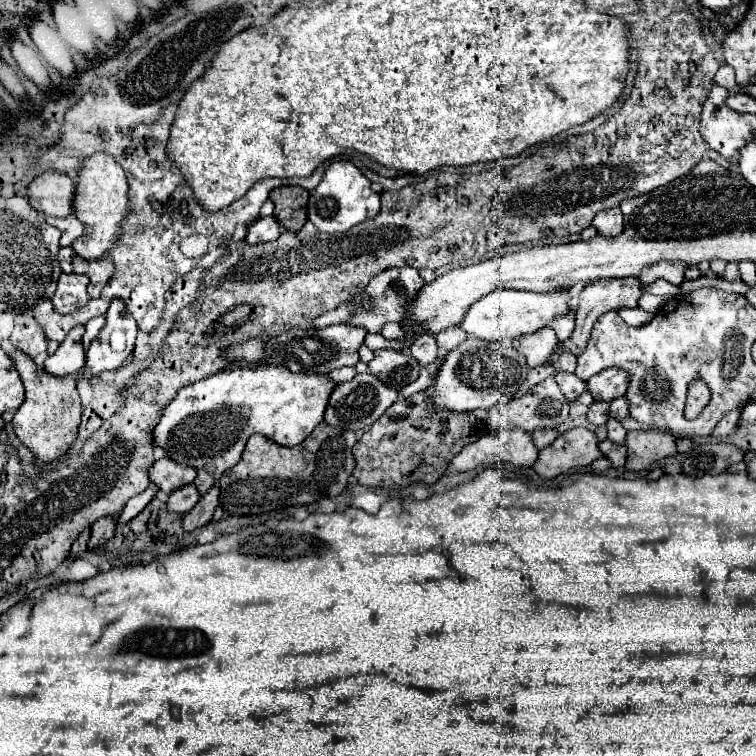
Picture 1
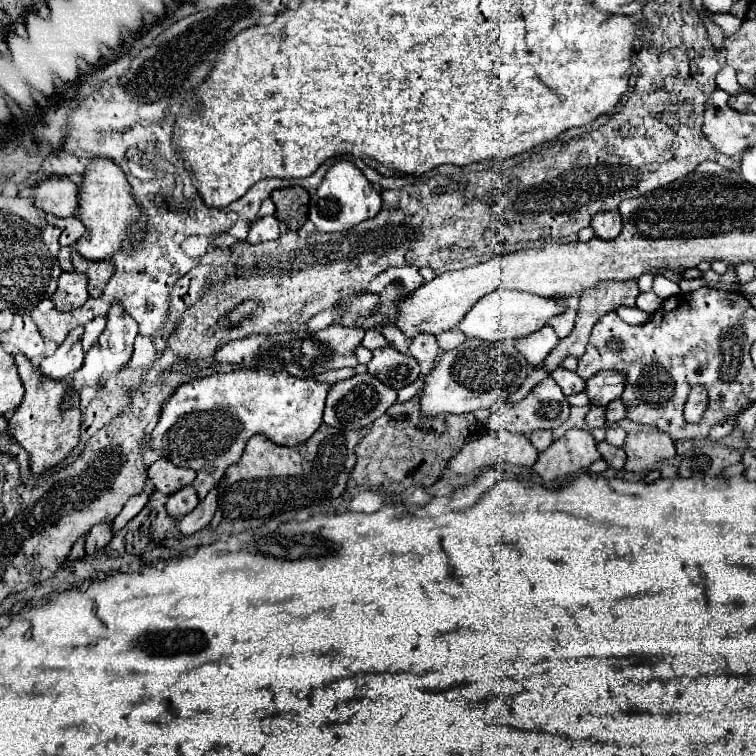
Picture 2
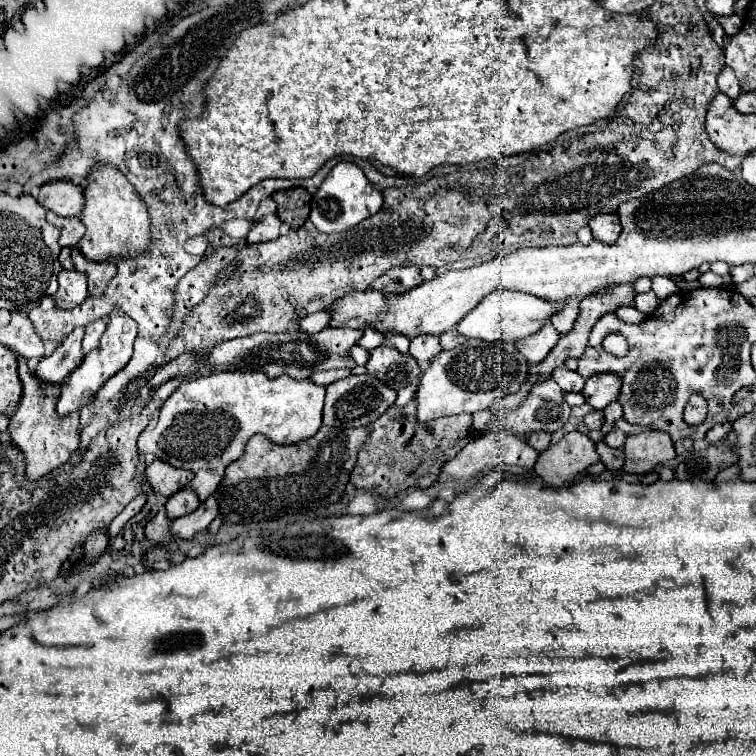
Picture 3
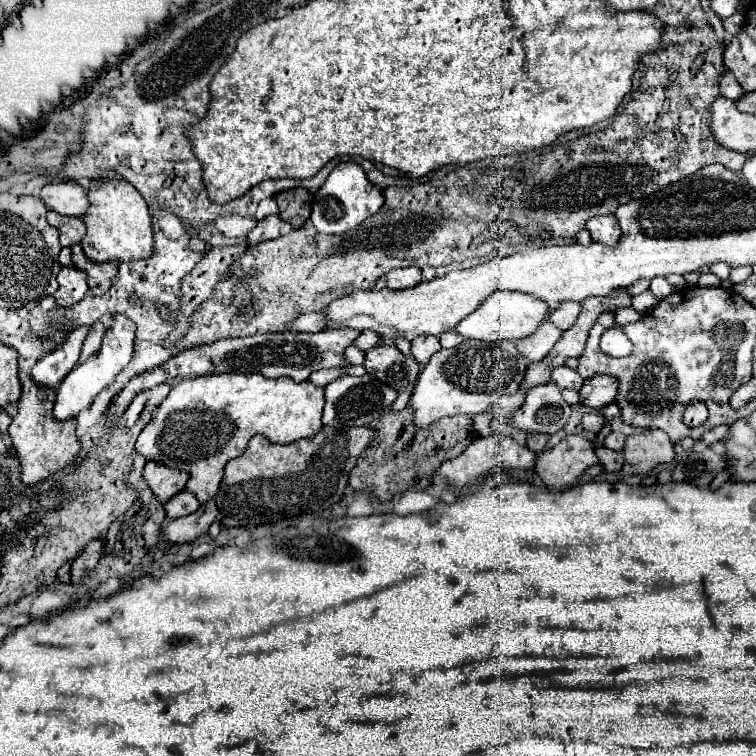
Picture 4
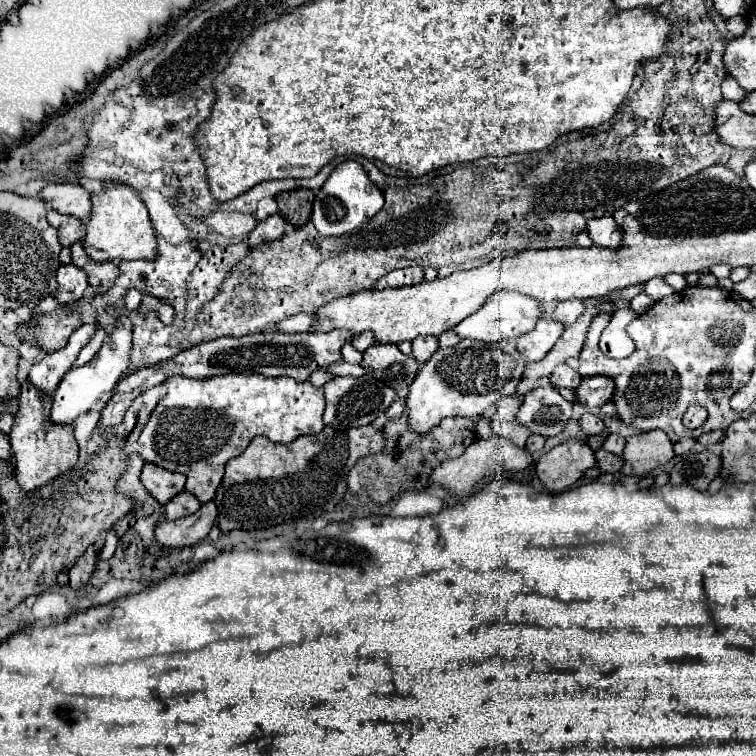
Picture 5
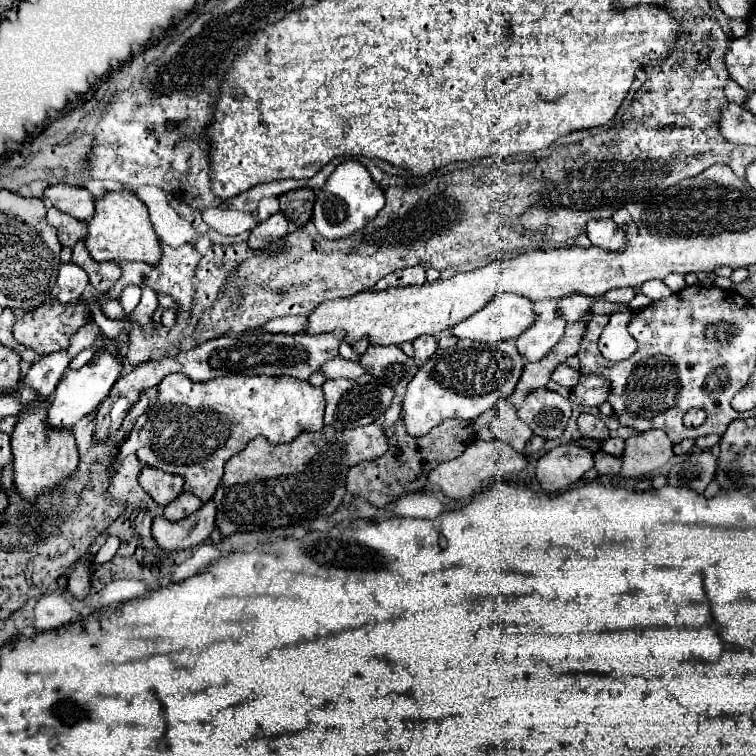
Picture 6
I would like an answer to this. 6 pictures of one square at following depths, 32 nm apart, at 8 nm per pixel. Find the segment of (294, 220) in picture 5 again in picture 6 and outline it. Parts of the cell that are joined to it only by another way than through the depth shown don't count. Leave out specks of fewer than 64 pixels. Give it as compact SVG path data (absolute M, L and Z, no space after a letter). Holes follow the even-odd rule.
M300 188L294 192L282 194L278 198L280 212L284 212L298 226L304 226L312 218L314 200L316 200L316 196L314 196L314 190L310 190L310 188Z

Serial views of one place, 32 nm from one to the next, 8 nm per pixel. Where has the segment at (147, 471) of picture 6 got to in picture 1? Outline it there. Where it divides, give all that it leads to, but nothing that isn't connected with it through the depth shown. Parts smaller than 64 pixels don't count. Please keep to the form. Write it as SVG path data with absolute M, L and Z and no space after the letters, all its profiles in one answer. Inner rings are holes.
M160 458L156 460L150 470L150 482L156 484L162 492L170 494L186 484L192 484L194 478L196 478L196 470L194 468L188 468L188 466L180 466L176 464L174 460L168 460L168 458Z

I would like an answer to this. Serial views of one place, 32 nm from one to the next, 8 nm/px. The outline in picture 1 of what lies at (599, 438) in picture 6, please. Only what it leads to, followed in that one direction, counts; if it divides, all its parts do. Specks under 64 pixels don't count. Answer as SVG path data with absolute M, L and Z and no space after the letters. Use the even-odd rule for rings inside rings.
M594 402L588 410L588 422L594 426L604 426L608 420L608 402Z

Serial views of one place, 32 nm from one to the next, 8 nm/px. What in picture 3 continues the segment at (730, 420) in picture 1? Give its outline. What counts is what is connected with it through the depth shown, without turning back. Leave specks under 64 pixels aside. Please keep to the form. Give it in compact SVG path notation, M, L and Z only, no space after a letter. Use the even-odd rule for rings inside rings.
M726 422L723 424L718 424L710 429L705 436L705 440L710 444L716 443L726 437L731 430L732 423Z

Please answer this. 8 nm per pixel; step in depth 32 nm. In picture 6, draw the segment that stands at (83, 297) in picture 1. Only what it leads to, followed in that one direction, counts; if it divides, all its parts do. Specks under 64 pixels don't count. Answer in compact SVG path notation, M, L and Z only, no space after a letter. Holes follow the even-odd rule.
M72 262L62 264L60 270L58 270L58 286L60 286L58 300L62 304L74 302L84 294L84 288L88 286L88 274Z

